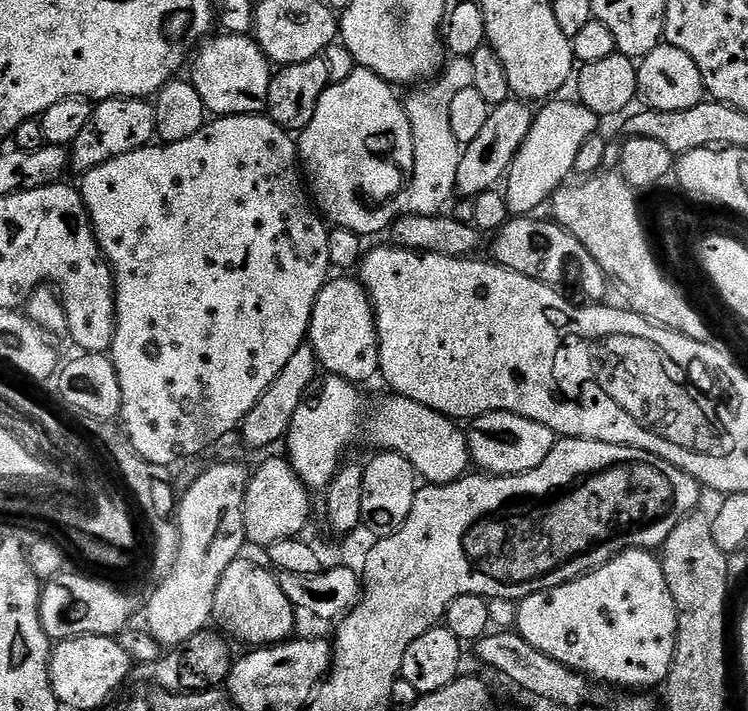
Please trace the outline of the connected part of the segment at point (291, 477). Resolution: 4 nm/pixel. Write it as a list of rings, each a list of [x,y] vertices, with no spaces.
[[[283,455],[272,456],[260,464],[260,469],[249,479],[246,498],[244,499],[244,535],[247,543],[267,546],[279,540],[290,540],[301,535],[300,532],[308,524],[308,515],[312,512],[312,504],[308,501],[309,489],[304,487],[298,474]]]

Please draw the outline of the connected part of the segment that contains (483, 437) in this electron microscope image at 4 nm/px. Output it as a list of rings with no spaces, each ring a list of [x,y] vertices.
[[[487,412],[485,416],[476,417],[467,425],[466,435],[471,463],[475,467],[477,464],[481,473],[494,476],[516,476],[520,472],[534,470],[534,466],[542,466],[542,462],[546,462],[546,454],[554,450],[558,439],[556,433],[542,422],[509,412]]]

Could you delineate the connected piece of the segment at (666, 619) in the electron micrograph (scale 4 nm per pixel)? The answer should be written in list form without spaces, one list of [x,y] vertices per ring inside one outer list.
[[[630,548],[607,560],[600,568],[566,582],[557,588],[535,592],[519,601],[515,631],[530,642],[534,650],[554,658],[562,666],[572,668],[589,681],[617,684],[624,690],[648,690],[655,684],[663,685],[676,649],[676,603],[666,586],[664,565],[651,551]]]

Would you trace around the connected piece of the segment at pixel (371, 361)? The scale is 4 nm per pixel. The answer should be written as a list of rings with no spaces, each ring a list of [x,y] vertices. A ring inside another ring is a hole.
[[[329,279],[314,302],[306,340],[314,350],[317,365],[325,373],[350,380],[357,386],[363,385],[363,380],[377,379],[380,370],[380,343],[376,311],[359,279]]]

